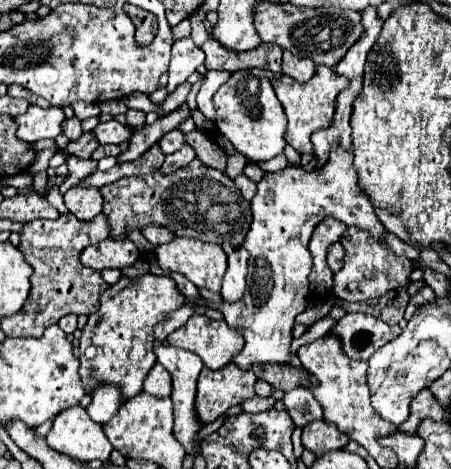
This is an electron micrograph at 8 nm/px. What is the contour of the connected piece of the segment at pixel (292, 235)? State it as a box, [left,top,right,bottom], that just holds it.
[207,148,419,370]

